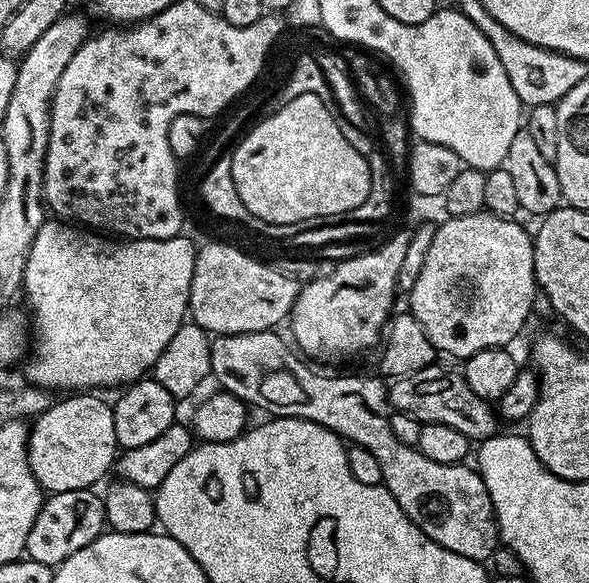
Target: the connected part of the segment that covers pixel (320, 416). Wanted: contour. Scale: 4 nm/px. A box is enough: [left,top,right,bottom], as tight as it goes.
[210,329,500,564]

